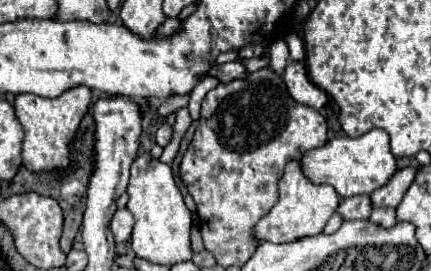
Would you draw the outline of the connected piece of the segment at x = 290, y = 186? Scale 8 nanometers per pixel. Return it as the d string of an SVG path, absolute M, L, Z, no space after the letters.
M290 160L286 164L284 176L278 182L280 188L280 198L278 202L272 206L272 210L258 222L254 236L258 240L270 240L270 242L290 242L290 240L298 240L298 236L314 236L320 234L324 224L330 220L330 216L336 212L340 198L336 194L336 190L328 184L314 184L310 182L300 166L300 160Z

